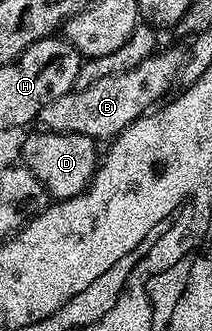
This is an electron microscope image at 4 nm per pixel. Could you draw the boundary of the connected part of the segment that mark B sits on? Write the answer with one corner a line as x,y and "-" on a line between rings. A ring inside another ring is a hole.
170,47
167,51
162,50
155,50
154,54
140,61
136,69
100,77
100,81
88,85
88,89
83,91
75,89
64,93
64,97
56,97
56,101
51,101
49,105
44,105
44,109
40,109
37,122
47,131
56,133
75,131
92,137
95,141
113,139
125,127
132,125
132,121
145,115
159,101
165,100
171,94
170,86
174,82
176,84
179,82
184,62
183,48
182,51
178,47

